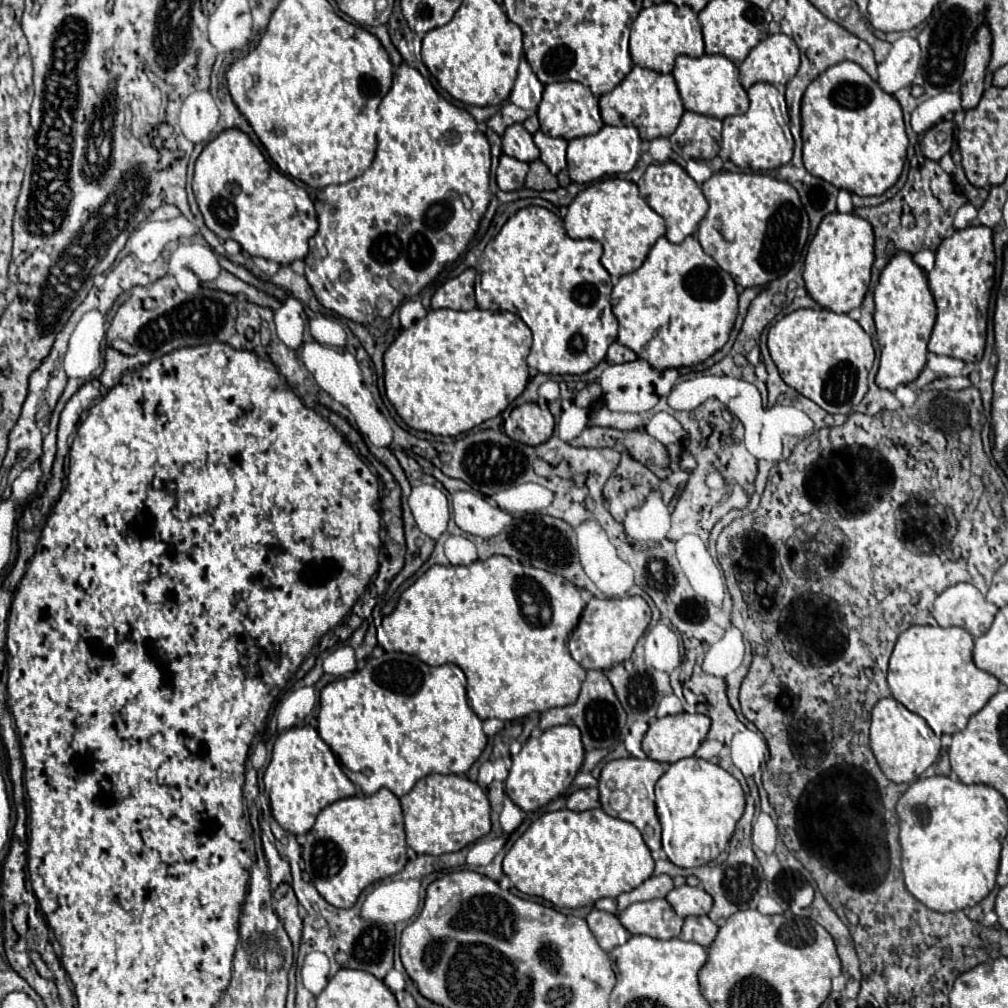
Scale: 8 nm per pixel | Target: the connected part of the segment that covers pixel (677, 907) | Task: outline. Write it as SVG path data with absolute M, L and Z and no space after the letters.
M681 886L681 888L673 888L665 900L673 906L673 910L681 916L703 916L711 910L711 896L703 890L703 888L691 888L691 886Z

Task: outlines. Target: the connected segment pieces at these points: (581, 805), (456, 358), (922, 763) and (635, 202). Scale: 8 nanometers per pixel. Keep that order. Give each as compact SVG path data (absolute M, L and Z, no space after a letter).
M585 788L585 790L575 790L567 798L567 808L569 810L595 810L599 808L599 790L597 788Z
M447 308L429 310L423 320L415 322L411 328L401 330L395 342L387 348L385 392L409 428L439 436L457 436L501 414L525 390L529 382L529 368L525 362L529 348L531 330L517 314L479 308L469 312Z
M889 696L881 698L871 712L871 750L883 774L891 782L901 784L901 782L915 782L938 759L941 742L921 716L909 712L903 704L899 704L895 698Z
M605 178L583 190L569 206L565 216L565 230L569 238L595 238L603 244L601 264L611 276L625 276L637 270L647 258L651 246L665 236L663 218L651 210L641 198L637 184L623 178Z

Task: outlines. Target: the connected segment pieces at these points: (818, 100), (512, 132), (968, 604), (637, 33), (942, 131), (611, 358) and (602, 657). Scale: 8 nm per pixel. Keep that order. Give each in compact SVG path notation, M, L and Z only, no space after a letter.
M855 62L835 64L809 84L801 102L801 138L807 172L857 196L879 196L893 186L901 176L909 146L899 102L881 92L877 82Z
M513 124L505 130L503 152L523 162L533 162L539 158L539 148L535 146L531 134L521 124Z
M955 584L935 598L933 618L943 628L959 626L977 638L991 628L997 610L973 584Z
M671 2L653 4L651 8L641 10L631 26L629 52L637 66L649 68L655 72L671 72L675 58L681 54L703 56L705 46L703 46L703 36L701 36L697 14L689 6L675 6Z
M943 120L923 134L921 154L929 160L939 160L951 150L951 144L953 144L953 122Z
M613 342L607 350L607 362L609 364L621 364L625 360L637 360L637 354L633 350L629 350L627 346L623 346L619 342Z
M641 596L631 598L591 598L585 606L577 628L569 636L569 650L585 670L607 670L613 664L625 662L637 640L643 636L651 622L651 608Z

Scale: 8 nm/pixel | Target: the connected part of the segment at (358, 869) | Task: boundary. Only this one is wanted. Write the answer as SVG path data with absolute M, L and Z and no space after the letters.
M381 788L373 796L351 796L321 810L303 844L303 860L319 894L337 908L351 908L359 894L377 880L403 870L407 844L399 798Z

